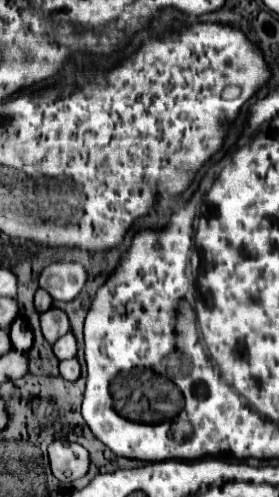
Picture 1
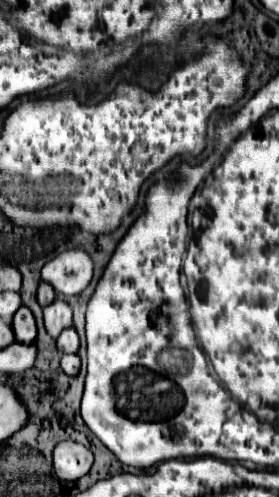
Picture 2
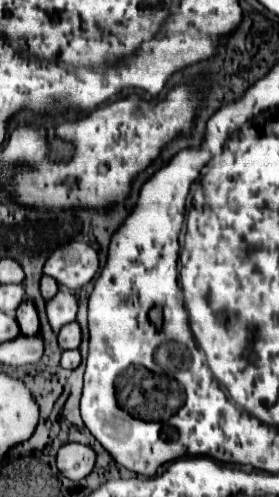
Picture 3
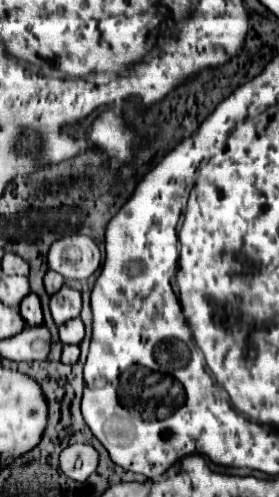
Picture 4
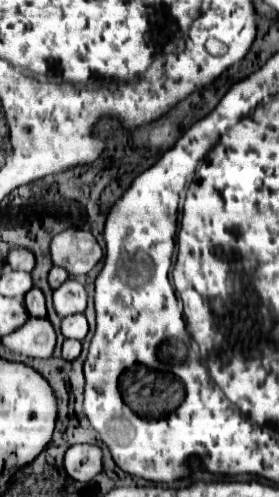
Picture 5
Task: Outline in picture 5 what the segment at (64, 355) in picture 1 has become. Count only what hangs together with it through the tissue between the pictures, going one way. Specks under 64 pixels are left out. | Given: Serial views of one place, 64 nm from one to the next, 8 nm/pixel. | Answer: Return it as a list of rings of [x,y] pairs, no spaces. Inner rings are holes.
[[[70,314],[62,320],[62,334],[66,338],[76,338],[76,340],[84,340],[88,332],[88,322],[84,314]]]

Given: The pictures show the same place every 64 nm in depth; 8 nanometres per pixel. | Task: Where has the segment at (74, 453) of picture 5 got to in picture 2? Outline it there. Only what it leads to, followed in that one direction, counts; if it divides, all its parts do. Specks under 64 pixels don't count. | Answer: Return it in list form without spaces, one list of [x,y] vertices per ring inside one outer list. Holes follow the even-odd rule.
[[[60,442],[54,448],[54,470],[62,480],[78,480],[92,468],[94,454],[78,442]]]

